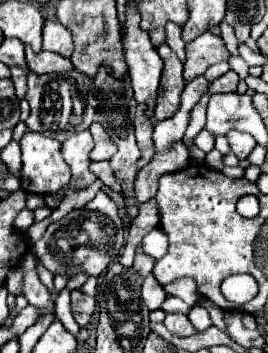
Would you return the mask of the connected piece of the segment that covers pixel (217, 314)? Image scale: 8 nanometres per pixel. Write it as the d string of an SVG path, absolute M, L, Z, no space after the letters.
M199 298L197 300L197 304L201 304L203 308L207 308L207 312L211 314L211 320L213 320L213 324L217 326L217 328L221 328L223 332L225 332L225 322L223 322L223 310L219 308L219 306L215 306L211 300L207 300L207 298Z

